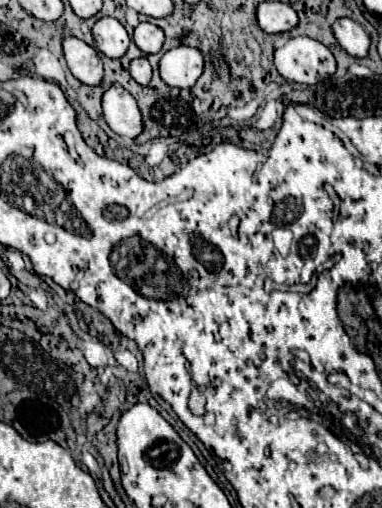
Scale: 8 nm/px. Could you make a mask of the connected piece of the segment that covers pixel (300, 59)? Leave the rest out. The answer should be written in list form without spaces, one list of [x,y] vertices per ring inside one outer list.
[[[309,36],[291,38],[283,48],[277,48],[275,66],[285,80],[303,86],[327,80],[337,70],[333,52]]]

